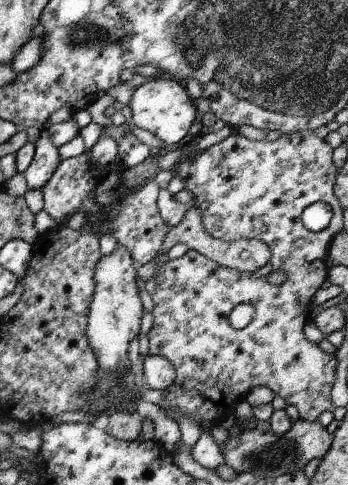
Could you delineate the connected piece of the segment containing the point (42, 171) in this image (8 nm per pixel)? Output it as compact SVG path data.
M48 129L40 130L35 145L35 154L28 169L23 171L28 190L41 190L55 174L62 161L58 148L53 144Z

